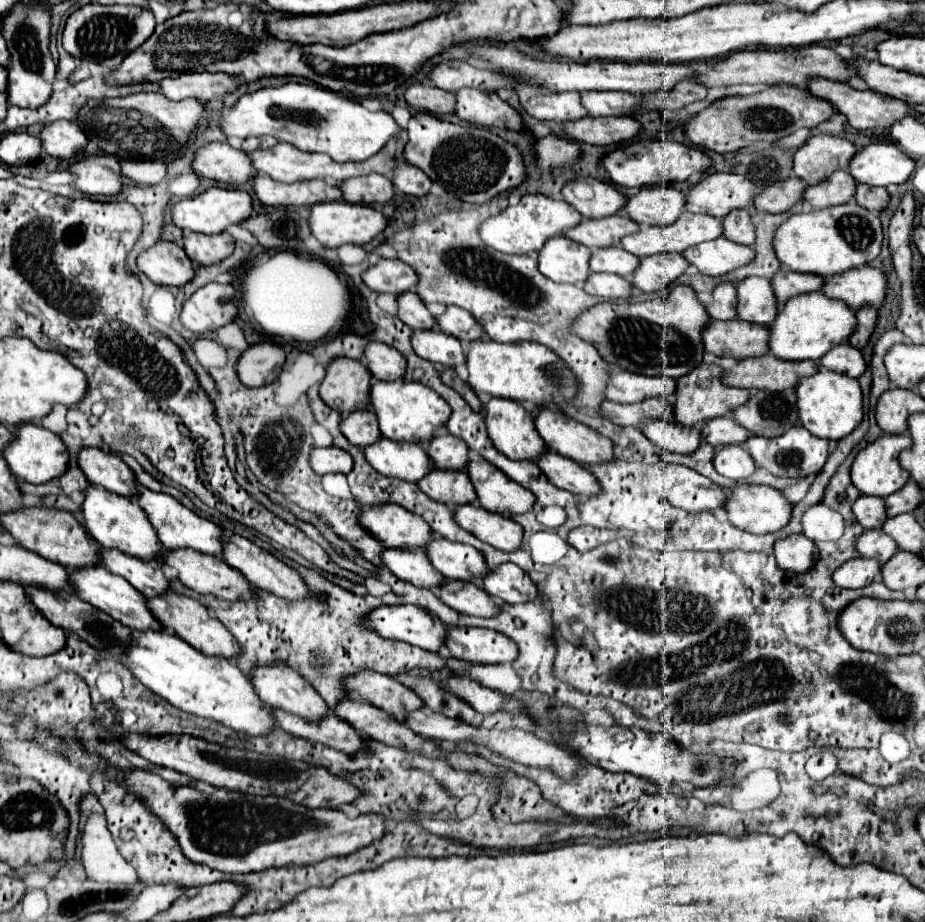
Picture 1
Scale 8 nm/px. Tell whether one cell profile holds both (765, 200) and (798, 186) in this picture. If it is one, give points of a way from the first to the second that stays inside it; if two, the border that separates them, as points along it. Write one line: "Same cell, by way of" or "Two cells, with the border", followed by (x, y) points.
Same cell, by way of (773, 206), (792, 196)

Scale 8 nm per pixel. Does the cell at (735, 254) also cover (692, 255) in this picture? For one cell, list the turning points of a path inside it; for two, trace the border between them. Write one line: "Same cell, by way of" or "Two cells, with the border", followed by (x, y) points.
Same cell, by way of (720, 263)

